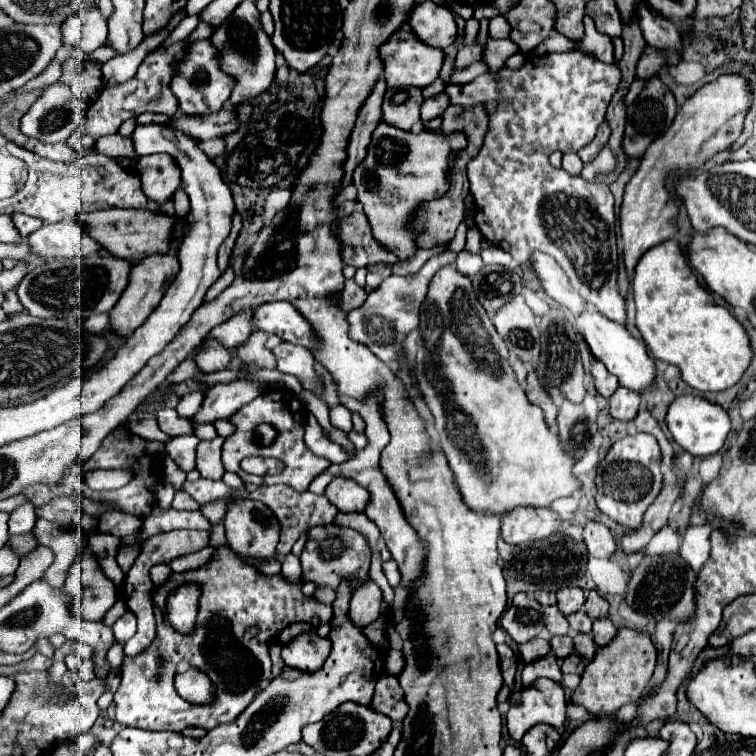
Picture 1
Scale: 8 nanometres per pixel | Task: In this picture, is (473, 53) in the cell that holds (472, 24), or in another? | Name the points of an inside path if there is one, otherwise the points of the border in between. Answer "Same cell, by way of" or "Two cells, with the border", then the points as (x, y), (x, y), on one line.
Two cells, with the border (463, 45), (469, 46), (475, 43), (479, 32), (480, 22)

